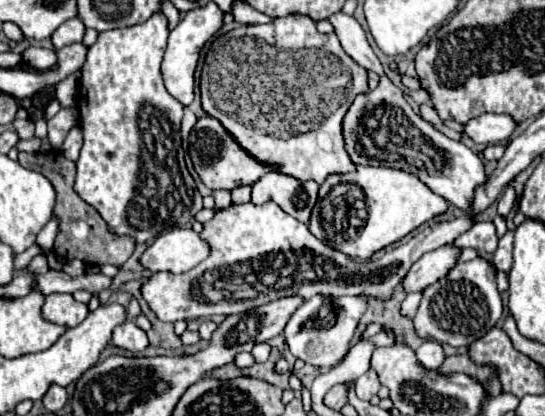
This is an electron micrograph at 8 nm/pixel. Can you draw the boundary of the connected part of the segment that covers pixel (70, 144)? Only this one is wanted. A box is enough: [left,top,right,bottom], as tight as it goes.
[62,126,84,160]

